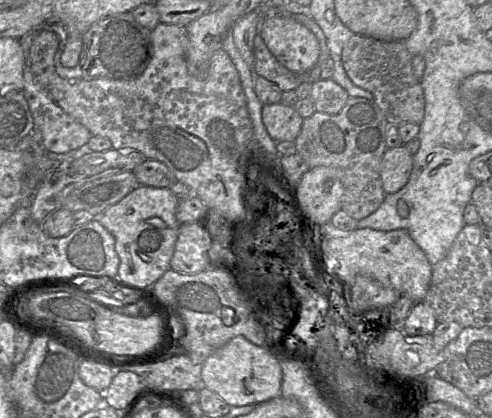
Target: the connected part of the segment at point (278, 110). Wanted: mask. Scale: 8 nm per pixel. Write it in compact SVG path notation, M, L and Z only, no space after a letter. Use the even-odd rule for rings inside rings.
M282 102L266 104L262 108L262 121L270 135L276 142L295 142L302 127L304 118L293 106Z

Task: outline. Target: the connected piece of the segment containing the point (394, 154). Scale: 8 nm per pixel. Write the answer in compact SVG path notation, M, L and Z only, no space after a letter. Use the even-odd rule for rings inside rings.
M404 145L386 149L380 162L385 194L396 193L407 184L413 168L413 157Z

